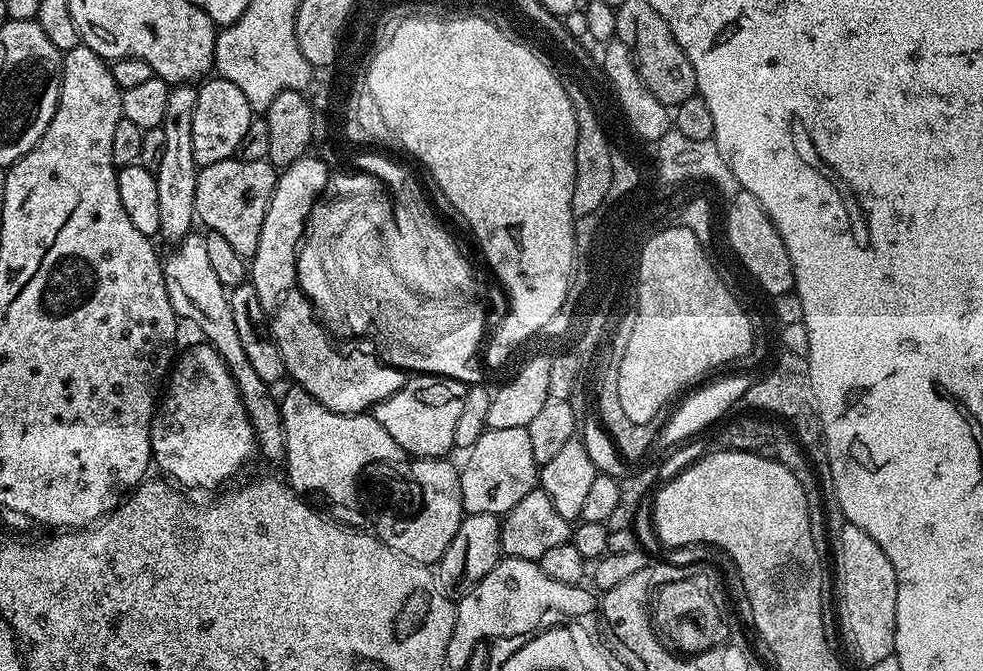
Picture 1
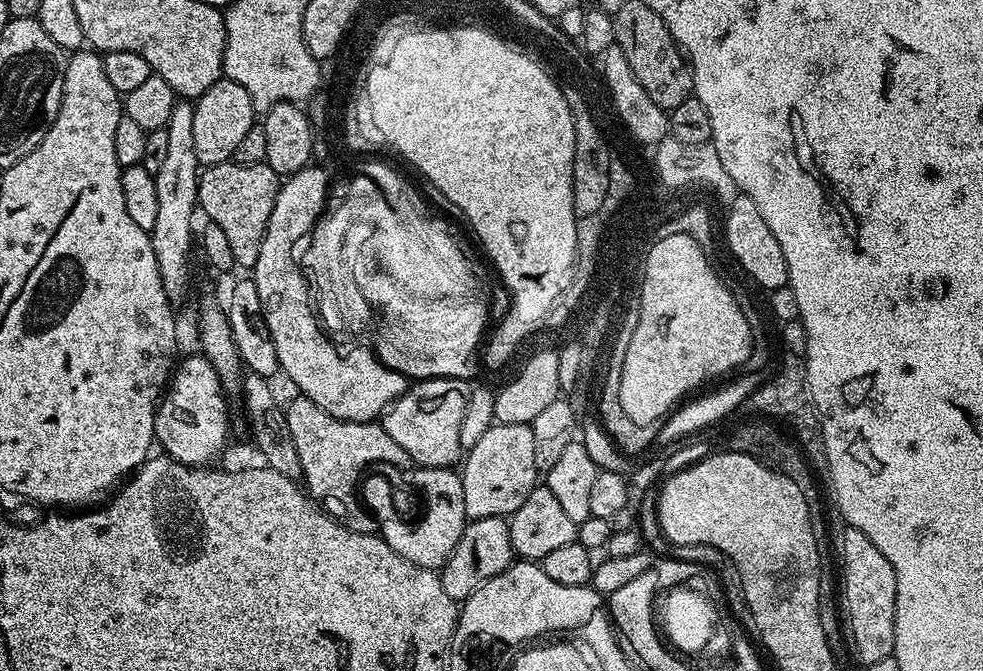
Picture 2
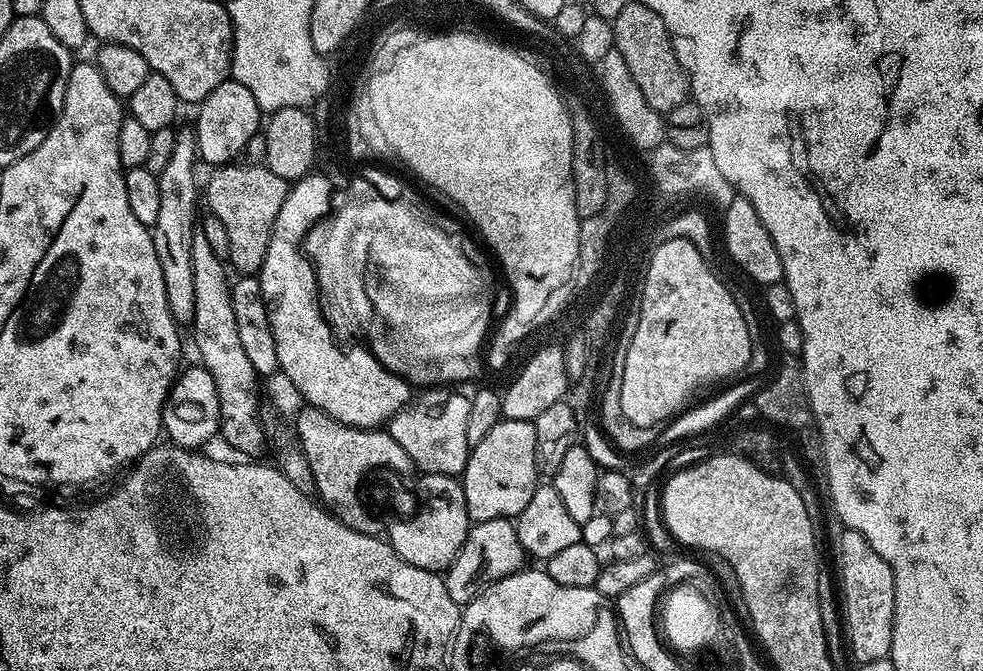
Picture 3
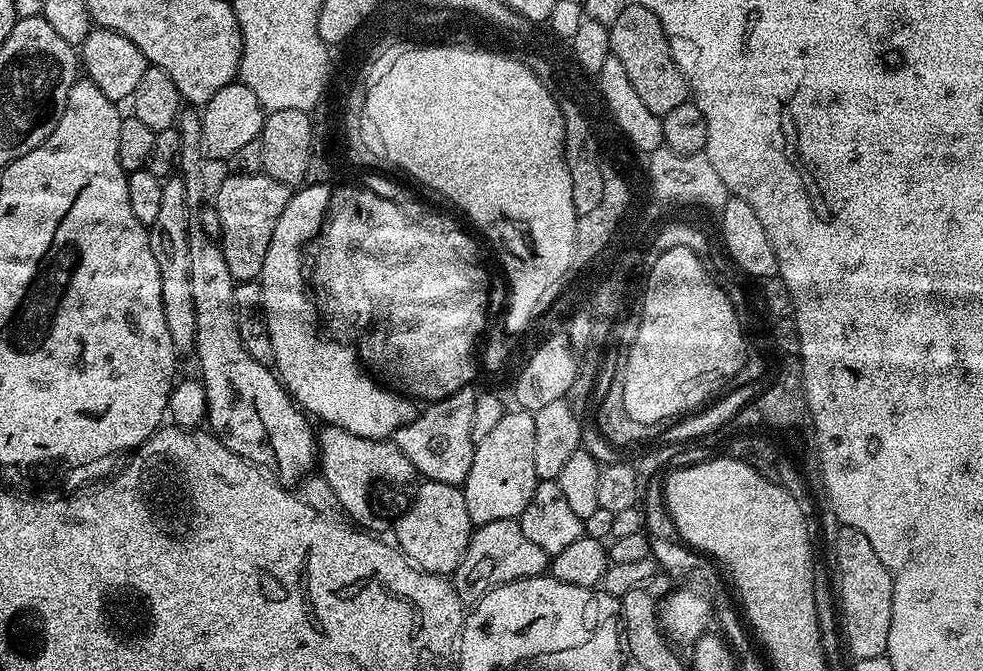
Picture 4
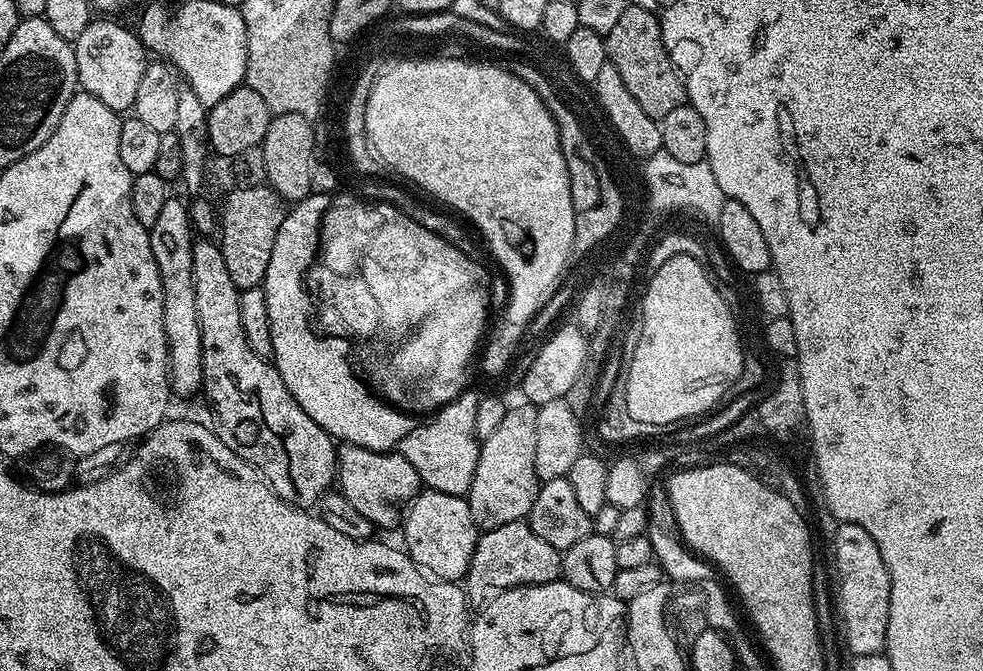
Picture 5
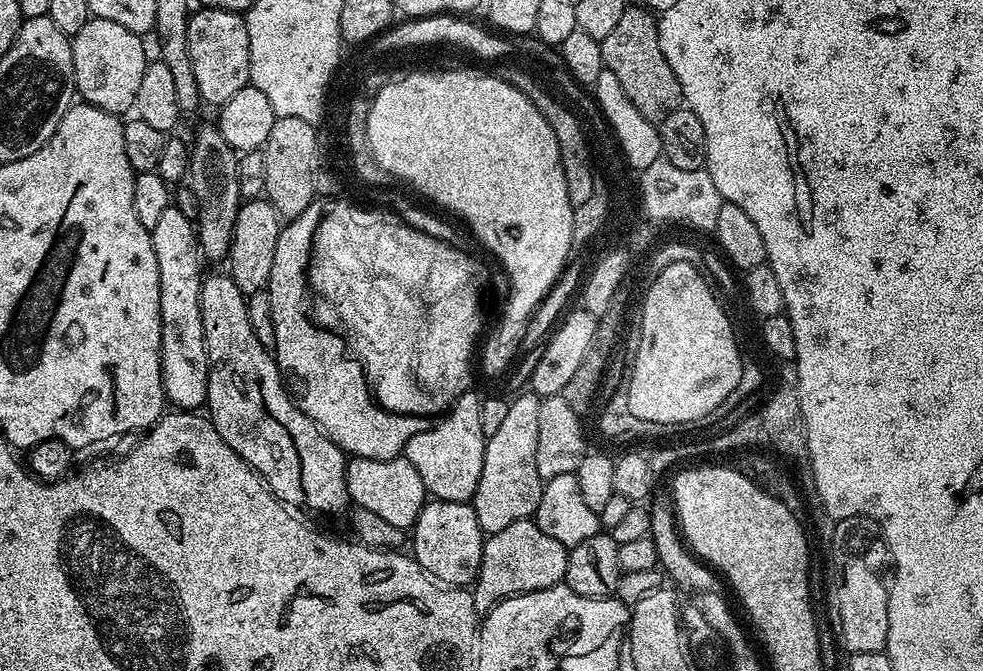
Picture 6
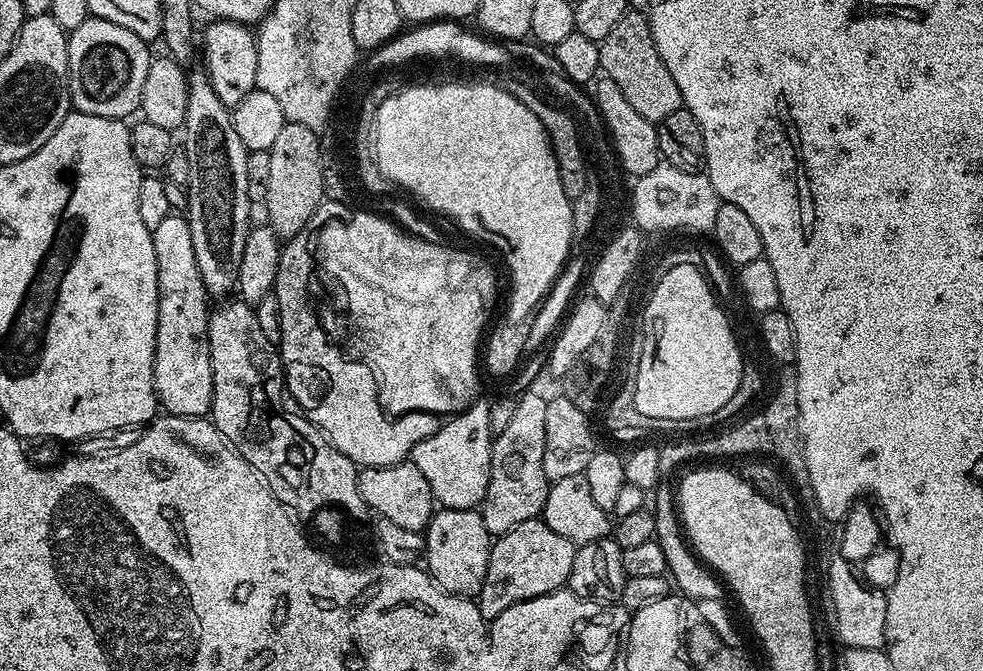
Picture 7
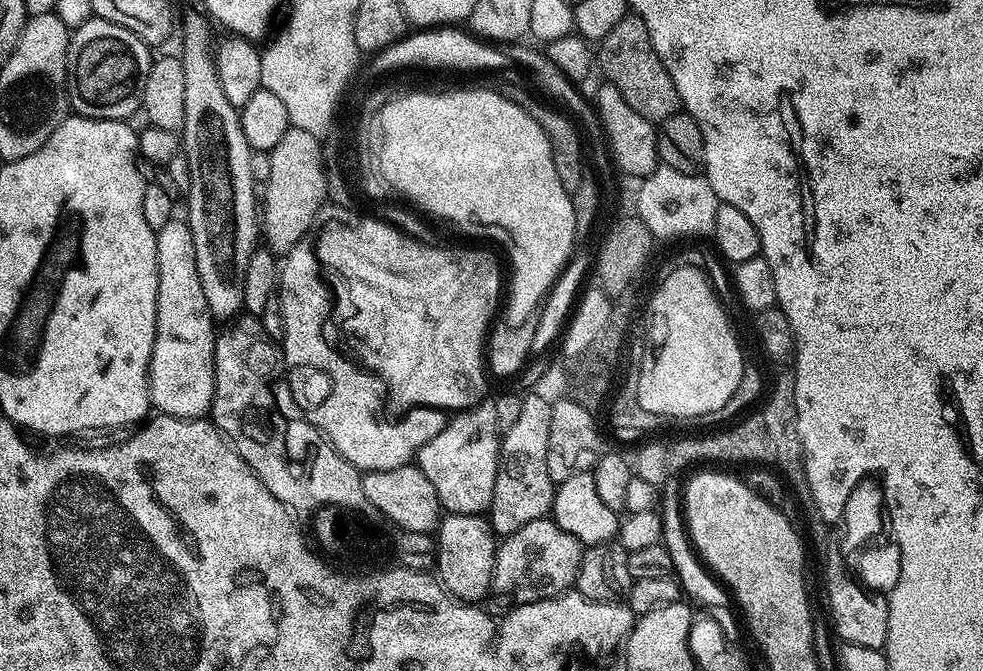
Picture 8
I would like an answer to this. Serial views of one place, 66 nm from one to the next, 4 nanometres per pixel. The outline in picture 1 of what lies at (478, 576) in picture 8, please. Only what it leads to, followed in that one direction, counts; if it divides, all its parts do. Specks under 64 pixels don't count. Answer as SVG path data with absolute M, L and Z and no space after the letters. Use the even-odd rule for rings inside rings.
M422 456L411 461L410 480L415 487L416 484L420 487L424 505L421 506L420 513L401 532L392 530L386 536L386 542L395 552L399 552L401 556L416 564L439 565L442 554L446 554L446 546L450 546L454 534L458 534L458 526L466 515L462 502L460 468L452 465L450 461L451 459L439 456Z

